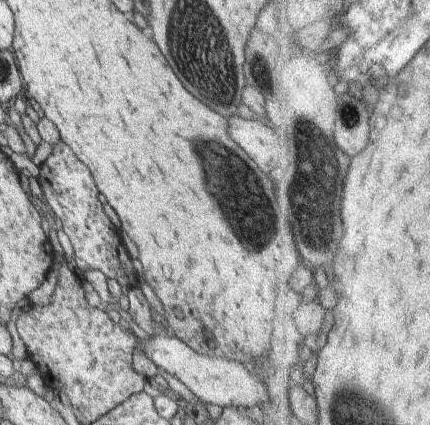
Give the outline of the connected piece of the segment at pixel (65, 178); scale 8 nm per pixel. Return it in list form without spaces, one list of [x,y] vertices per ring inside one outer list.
[[[63,141],[53,146],[53,153],[40,165],[38,176],[46,203],[61,221],[64,233],[69,237],[78,273],[82,276],[91,269],[101,271],[108,279],[115,279],[123,287],[138,287],[137,273],[124,247],[122,237],[103,210],[98,197],[100,192],[90,170]]]

